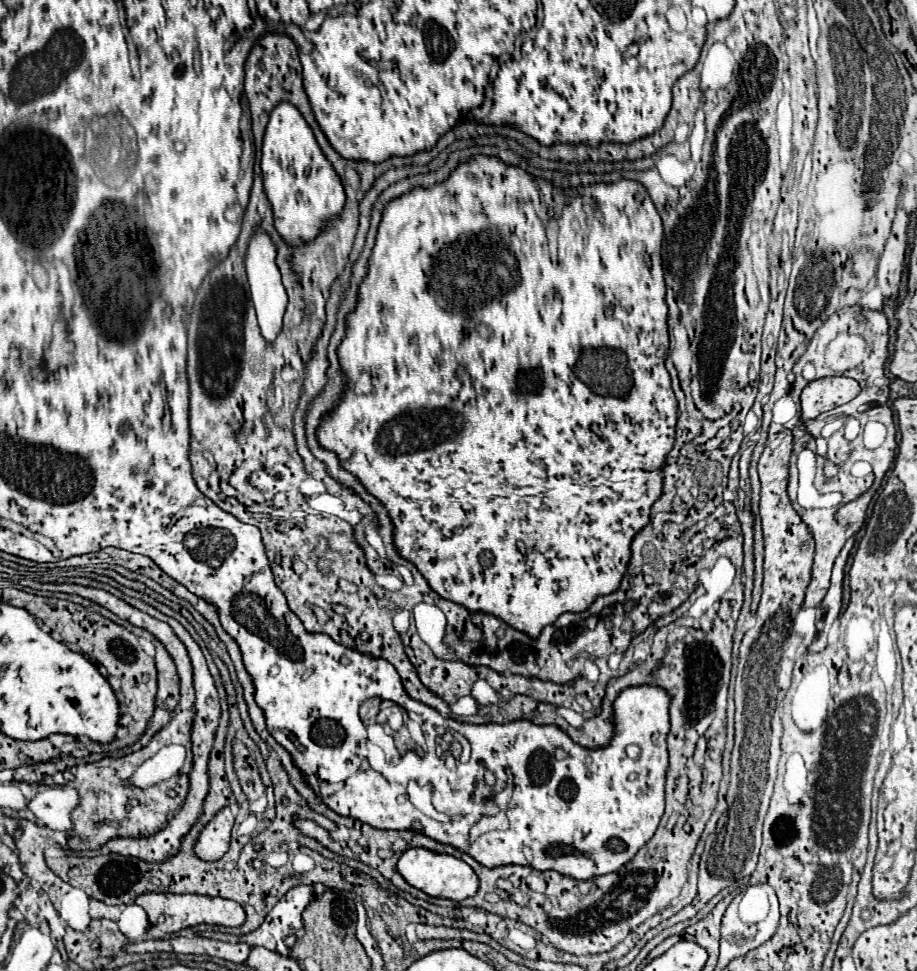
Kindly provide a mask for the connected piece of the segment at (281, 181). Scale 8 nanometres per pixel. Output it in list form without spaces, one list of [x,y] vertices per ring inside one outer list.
[[[282,102],[272,110],[270,122],[266,126],[262,148],[262,174],[266,196],[274,210],[276,230],[290,244],[302,244],[312,240],[322,230],[324,222],[330,216],[338,214],[344,206],[346,196],[340,178],[314,142],[314,134],[304,122],[302,114],[288,102]]]

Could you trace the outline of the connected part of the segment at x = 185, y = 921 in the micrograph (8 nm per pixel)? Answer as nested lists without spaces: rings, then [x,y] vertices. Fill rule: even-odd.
[[[146,892],[136,898],[136,904],[142,906],[154,926],[162,932],[178,932],[196,924],[222,924],[222,926],[240,926],[246,918],[244,908],[228,898],[212,898],[212,896],[196,896],[196,894],[158,894]]]

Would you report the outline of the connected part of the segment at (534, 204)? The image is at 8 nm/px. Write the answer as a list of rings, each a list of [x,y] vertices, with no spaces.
[[[472,156],[466,162],[460,162],[458,168],[452,172],[452,176],[448,176],[448,180],[434,184],[432,188],[412,188],[410,192],[406,192],[404,196],[398,196],[396,200],[390,200],[382,212],[382,220],[378,226],[378,234],[376,234],[376,242],[368,260],[368,272],[364,276],[364,280],[360,282],[358,288],[358,296],[360,300],[356,302],[356,312],[348,312],[348,324],[346,324],[346,334],[340,342],[340,364],[352,364],[352,366],[342,366],[344,374],[346,374],[346,390],[342,392],[340,402],[336,404],[334,410],[326,412],[324,418],[320,420],[318,428],[316,428],[316,438],[318,444],[330,452],[334,452],[340,460],[340,466],[348,472],[352,472],[360,484],[374,496],[378,498],[384,508],[388,510],[388,516],[392,520],[392,542],[398,550],[398,554],[412,562],[420,574],[426,578],[428,586],[442,598],[452,600],[460,606],[464,606],[468,612],[484,612],[484,614],[492,614],[500,620],[504,620],[508,626],[516,628],[518,632],[528,634],[530,638],[540,636],[540,632],[548,626],[554,624],[558,616],[562,616],[564,612],[584,612],[584,608],[588,608],[588,604],[592,604],[592,600],[596,600],[596,596],[608,596],[612,592],[616,592],[616,588],[620,588],[620,580],[624,578],[624,572],[628,568],[628,560],[630,560],[630,546],[632,546],[632,536],[636,536],[636,532],[640,532],[640,528],[644,528],[650,520],[650,508],[652,504],[662,496],[662,470],[666,464],[666,456],[668,452],[674,448],[674,438],[676,438],[676,422],[678,422],[678,402],[676,396],[672,392],[672,384],[670,384],[670,374],[664,366],[666,356],[668,356],[668,304],[664,300],[664,270],[662,270],[662,254],[660,254],[660,244],[662,244],[662,218],[656,212],[656,206],[652,204],[652,198],[648,196],[648,190],[636,182],[636,180],[618,180],[612,184],[590,184],[590,186],[580,186],[580,196],[582,196],[582,226],[578,226],[578,230],[562,230],[560,228],[560,242],[558,242],[558,262],[552,262],[550,254],[548,254],[548,240],[546,240],[546,232],[544,232],[544,222],[548,222],[548,200],[544,202],[546,196],[542,196],[540,192],[540,178],[528,174],[524,168],[520,166],[508,166],[502,160],[496,160],[496,156]]]

